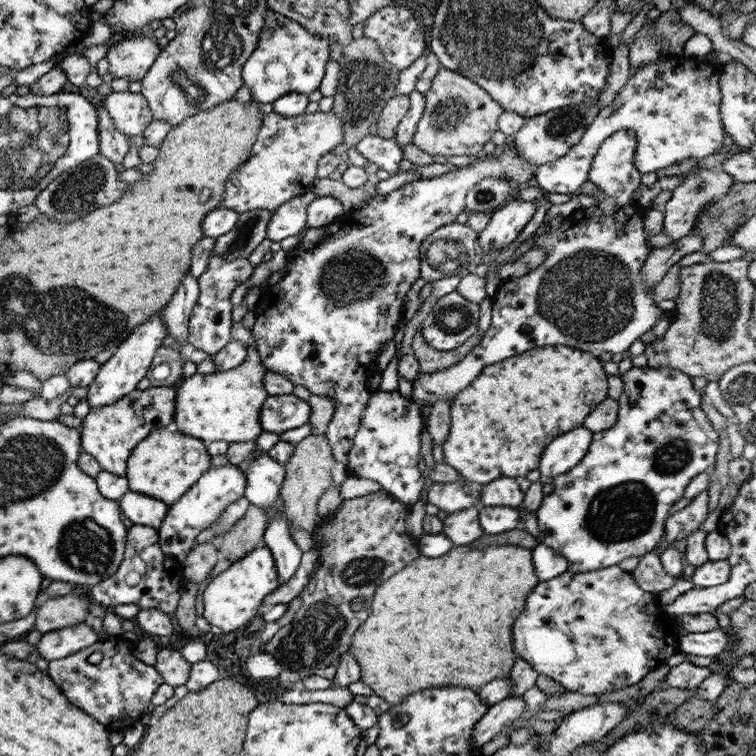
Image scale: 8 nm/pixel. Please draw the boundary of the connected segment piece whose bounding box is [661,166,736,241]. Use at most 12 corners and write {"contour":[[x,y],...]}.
{"contour":[[721,166],[686,175],[661,207],[662,231],[690,234],[735,182]]}

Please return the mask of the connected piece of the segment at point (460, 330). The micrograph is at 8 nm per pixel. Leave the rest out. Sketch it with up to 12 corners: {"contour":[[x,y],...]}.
{"contour":[[454,291],[434,303],[420,331],[451,351],[478,330],[480,303]]}

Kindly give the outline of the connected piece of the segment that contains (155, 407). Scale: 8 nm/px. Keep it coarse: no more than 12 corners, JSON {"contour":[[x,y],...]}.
{"contour":[[176,387],[136,389],[82,418],[81,447],[126,476],[134,447],[174,423]]}

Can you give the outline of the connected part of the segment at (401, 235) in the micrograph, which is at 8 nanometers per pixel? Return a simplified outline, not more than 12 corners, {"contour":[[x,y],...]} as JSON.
{"contour":[[514,148],[304,228],[263,289],[262,365],[336,410],[350,447],[406,293],[449,274],[424,239]]}

